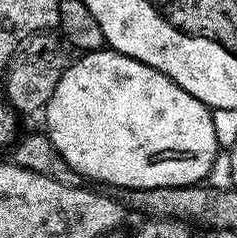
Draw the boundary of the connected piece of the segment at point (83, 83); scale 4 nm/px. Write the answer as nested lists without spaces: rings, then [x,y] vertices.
[[[101,50],[98,52],[83,53],[72,65],[70,63],[63,69],[61,80],[54,89],[47,105],[42,111],[44,117],[43,131],[50,138],[54,150],[66,158],[66,162],[72,167],[85,181],[97,180],[100,184],[113,184],[116,190],[125,188],[191,188],[207,181],[208,171],[214,166],[214,158],[218,151],[218,145],[214,138],[214,122],[212,113],[194,94],[186,94],[182,86],[178,86],[166,74],[138,62],[121,52],[111,50]]]

